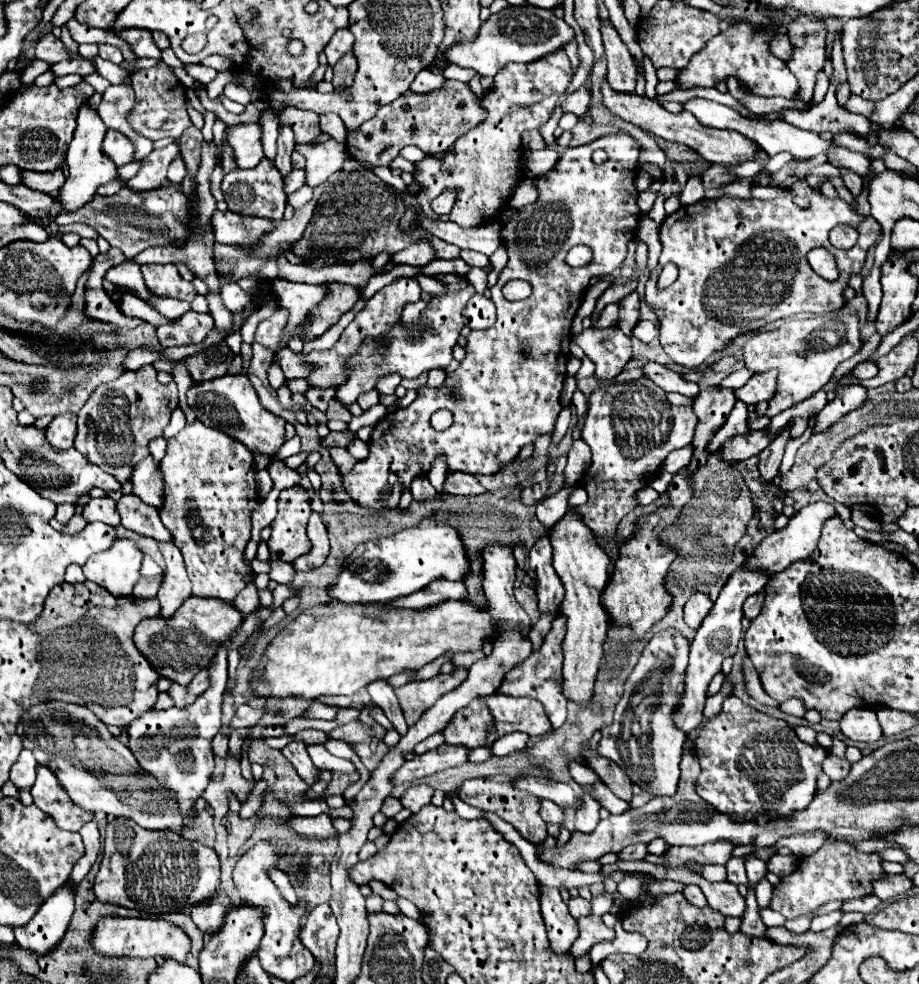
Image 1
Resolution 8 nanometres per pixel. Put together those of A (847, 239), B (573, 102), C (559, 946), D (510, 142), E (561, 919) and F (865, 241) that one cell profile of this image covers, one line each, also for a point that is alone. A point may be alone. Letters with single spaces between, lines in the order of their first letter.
A
B
C E
D
F

